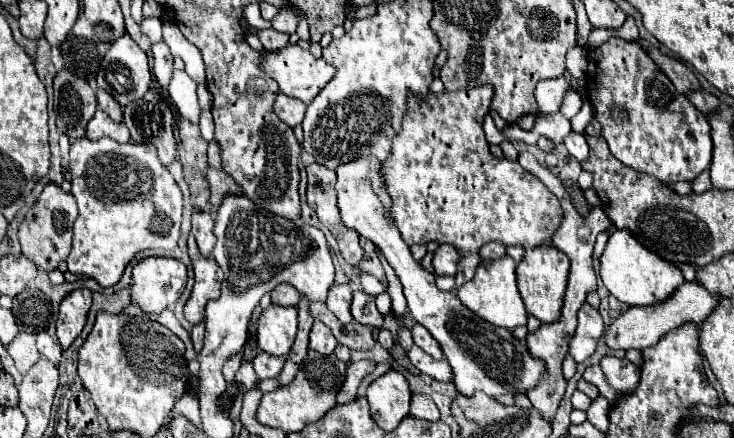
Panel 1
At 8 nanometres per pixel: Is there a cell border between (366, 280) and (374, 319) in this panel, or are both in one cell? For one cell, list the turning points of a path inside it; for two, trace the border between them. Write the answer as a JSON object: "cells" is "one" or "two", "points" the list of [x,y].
{"cells":"two","points":[[360,288],[363,291],[365,291],[365,293],[368,293],[369,295],[372,295],[376,298]]}

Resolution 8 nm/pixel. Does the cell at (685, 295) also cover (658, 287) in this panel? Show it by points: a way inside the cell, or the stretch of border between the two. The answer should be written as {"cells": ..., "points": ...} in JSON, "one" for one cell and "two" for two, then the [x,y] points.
{"cells":"two","points":[[630,306],[650,307],[657,303],[663,303],[685,282]]}

